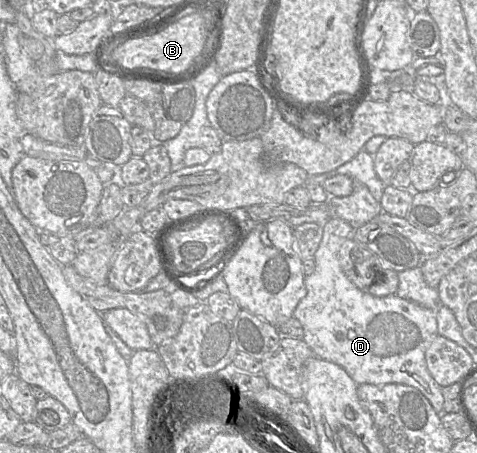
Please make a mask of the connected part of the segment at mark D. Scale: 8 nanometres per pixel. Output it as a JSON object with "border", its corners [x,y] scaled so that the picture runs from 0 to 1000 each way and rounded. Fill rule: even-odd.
{"border":[[[709,479],[692,481],[677,499],[677,521],[673,534],[662,556],[656,563],[660,576],[660,594],[654,605],[639,611],[637,623],[642,634],[642,649],[627,664],[627,669],[623,671],[614,689],[614,700],[623,702],[635,722],[633,748],[650,766],[650,770],[654,773],[660,786],[679,795],[694,797],[715,808],[732,826],[732,830],[744,841],[748,850],[757,850],[757,848],[805,850],[813,845],[836,845],[836,848],[847,848],[847,850],[868,854],[876,859],[895,879],[910,907],[916,914],[925,916],[927,912],[931,912],[929,909],[931,879],[925,863],[927,854],[922,854],[912,843],[912,839],[899,823],[891,797],[891,775],[895,766],[906,755],[906,751],[916,740],[920,740],[918,724],[916,724],[916,684],[891,680],[870,667],[845,660],[832,651],[795,656],[753,638],[725,609],[711,578],[711,550],[727,528],[740,525],[740,514],[744,506],[746,503],[742,503],[732,490]]]}

